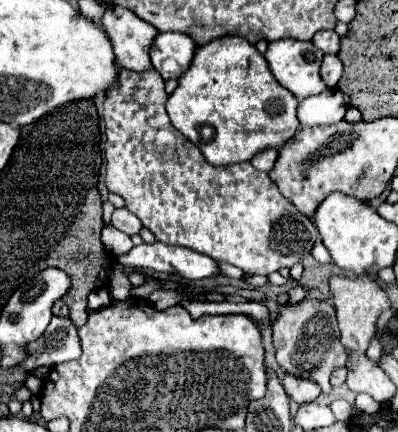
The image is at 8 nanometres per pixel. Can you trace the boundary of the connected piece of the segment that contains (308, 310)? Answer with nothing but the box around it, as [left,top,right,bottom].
[273,300,349,392]

